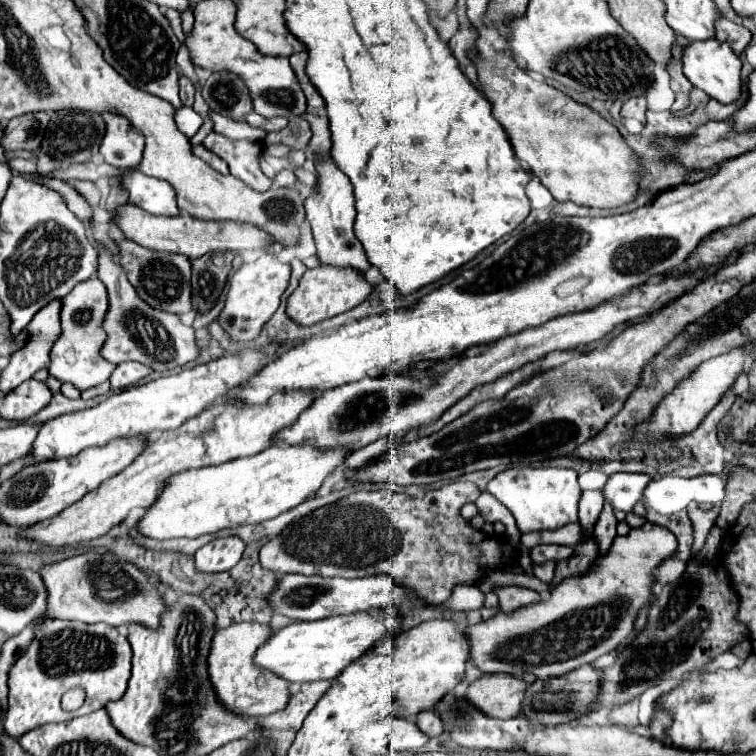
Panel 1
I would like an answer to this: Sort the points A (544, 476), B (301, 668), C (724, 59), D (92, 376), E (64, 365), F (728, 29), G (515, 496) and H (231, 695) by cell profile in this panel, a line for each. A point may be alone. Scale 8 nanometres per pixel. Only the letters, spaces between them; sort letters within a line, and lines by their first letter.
A G
B
C
D E
F
H

